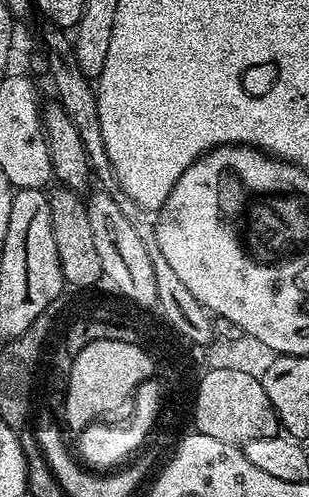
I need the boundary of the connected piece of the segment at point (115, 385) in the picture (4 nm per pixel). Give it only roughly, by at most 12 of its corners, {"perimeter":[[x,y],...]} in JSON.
{"perimeter":[[120,341],[78,358],[63,422],[80,432],[117,406],[149,359]]}

